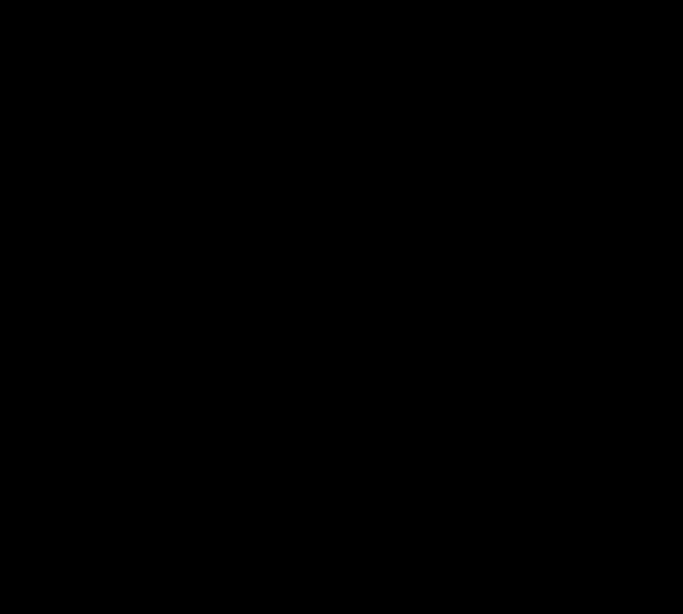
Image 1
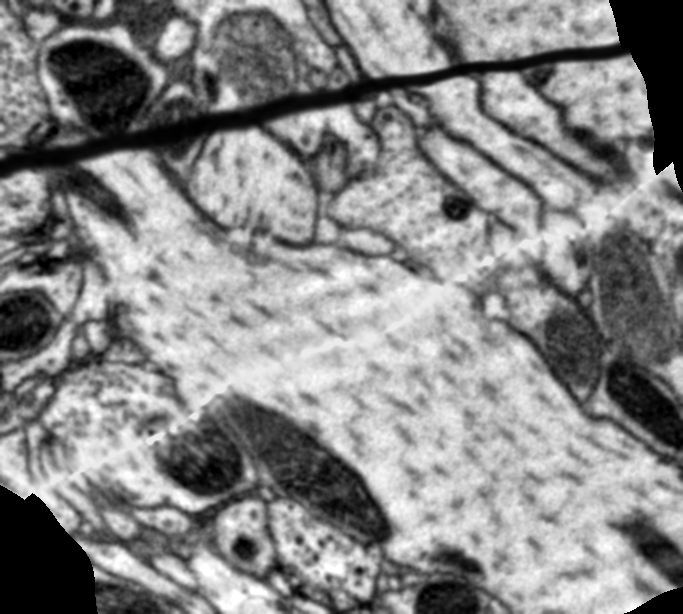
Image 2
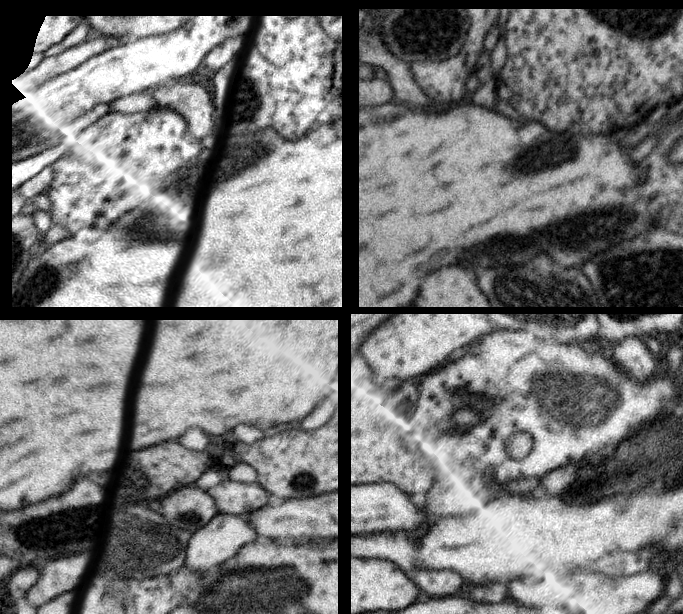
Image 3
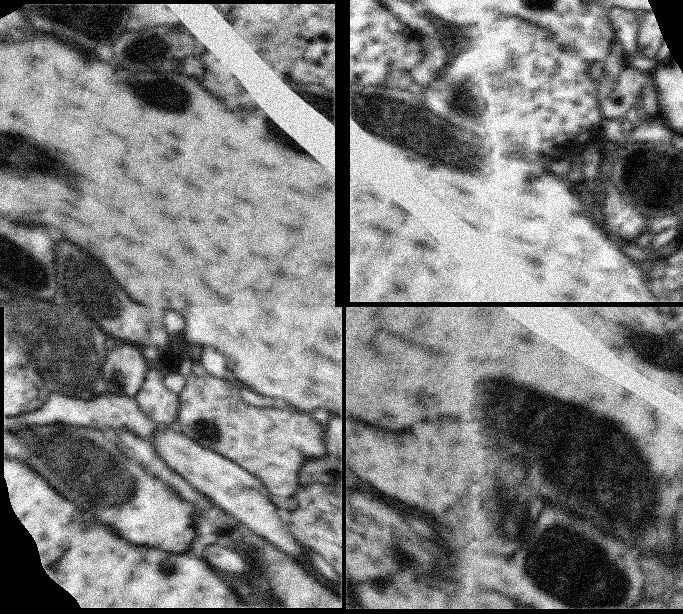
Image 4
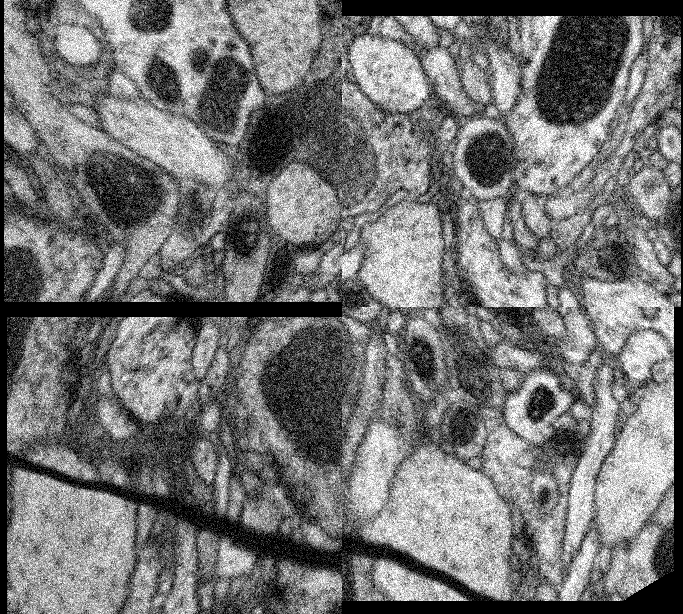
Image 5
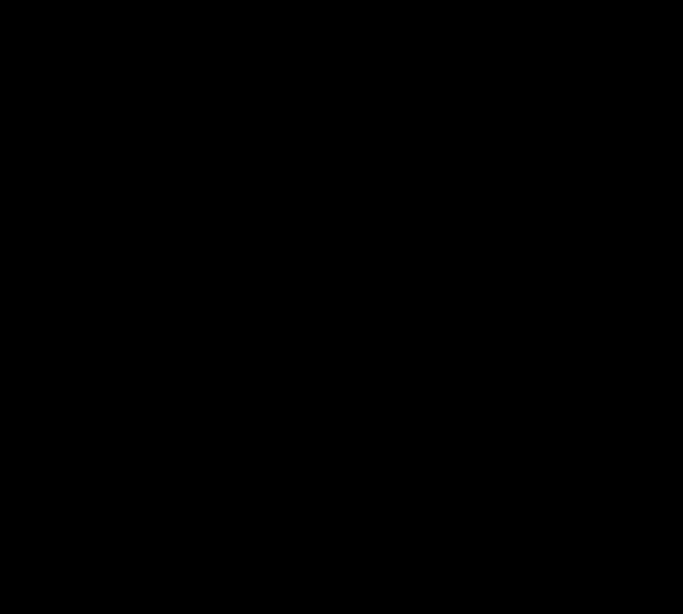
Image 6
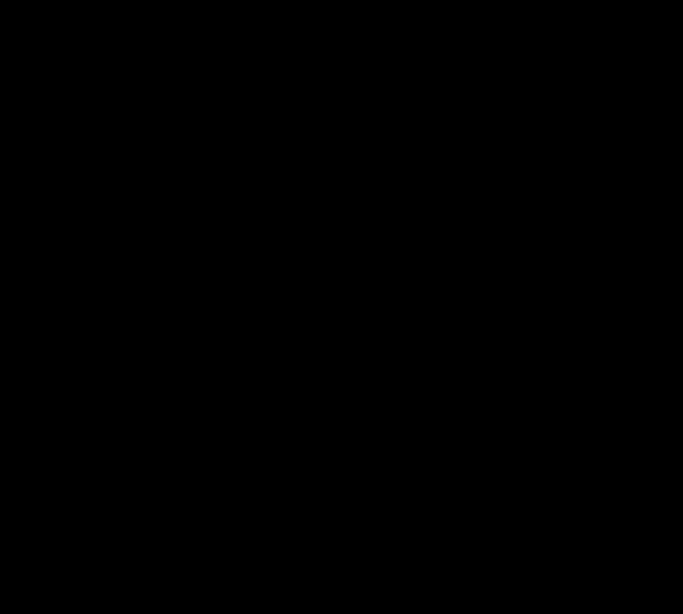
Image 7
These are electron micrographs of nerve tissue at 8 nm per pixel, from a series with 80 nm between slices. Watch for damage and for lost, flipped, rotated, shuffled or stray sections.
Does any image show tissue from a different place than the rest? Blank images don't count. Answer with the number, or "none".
5

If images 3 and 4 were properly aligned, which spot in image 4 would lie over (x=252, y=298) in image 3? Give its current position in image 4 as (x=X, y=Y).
(x=303, y=279)

